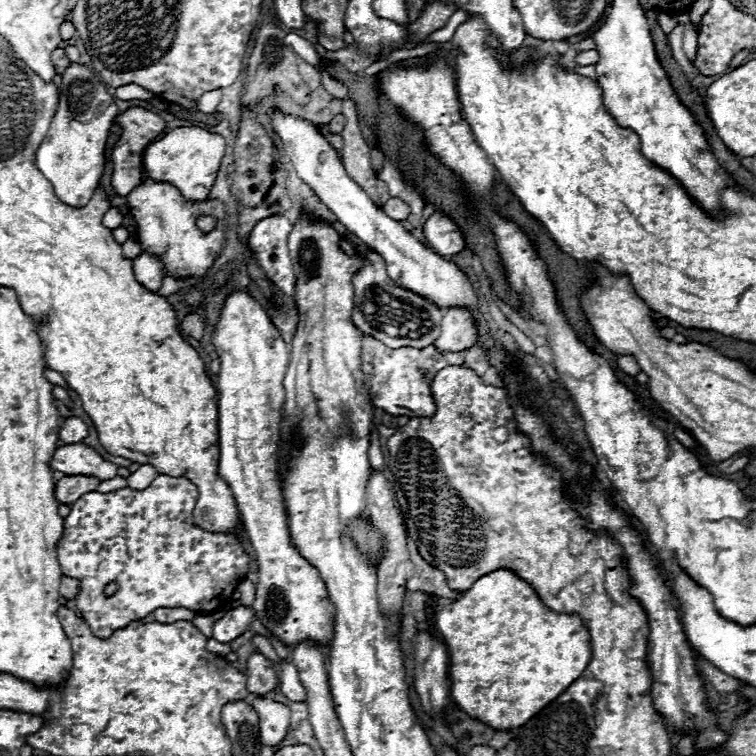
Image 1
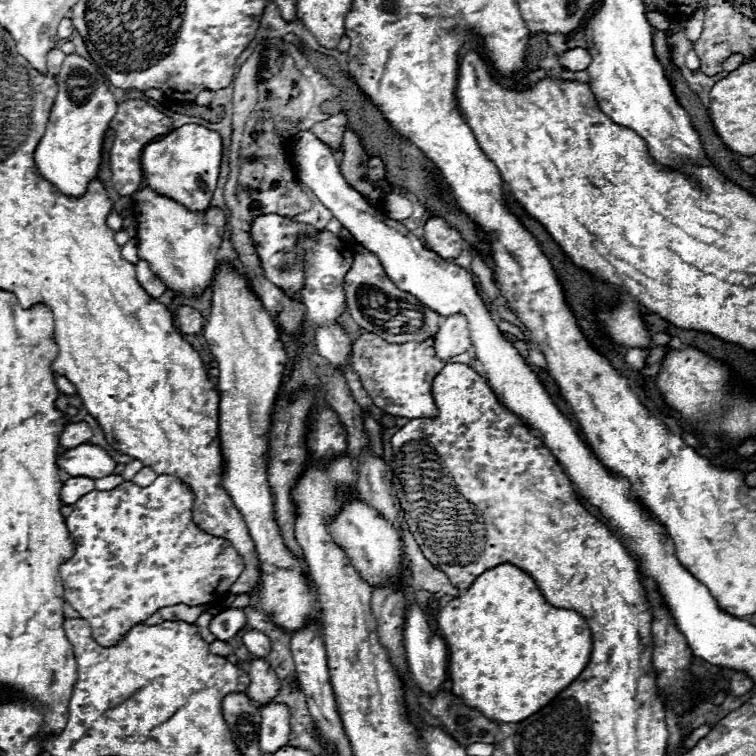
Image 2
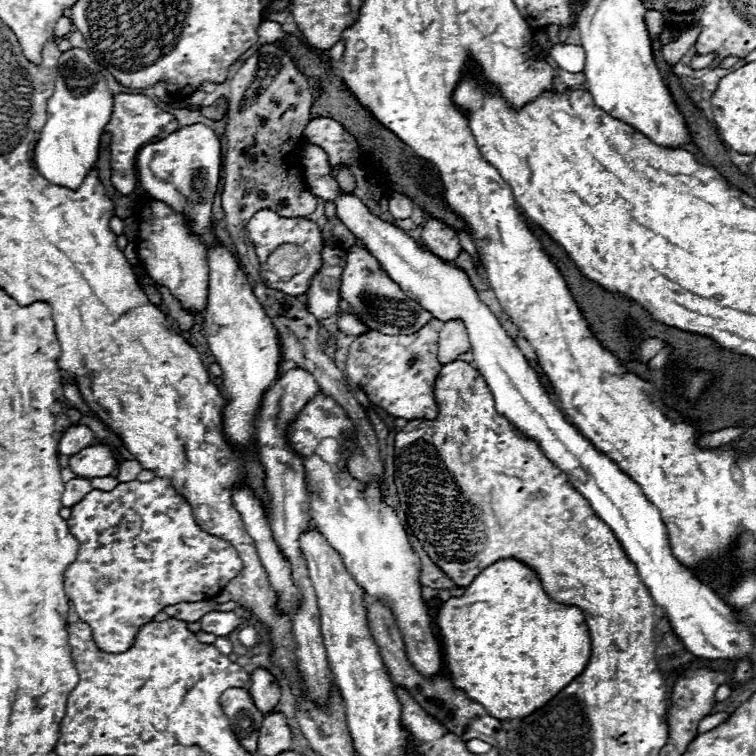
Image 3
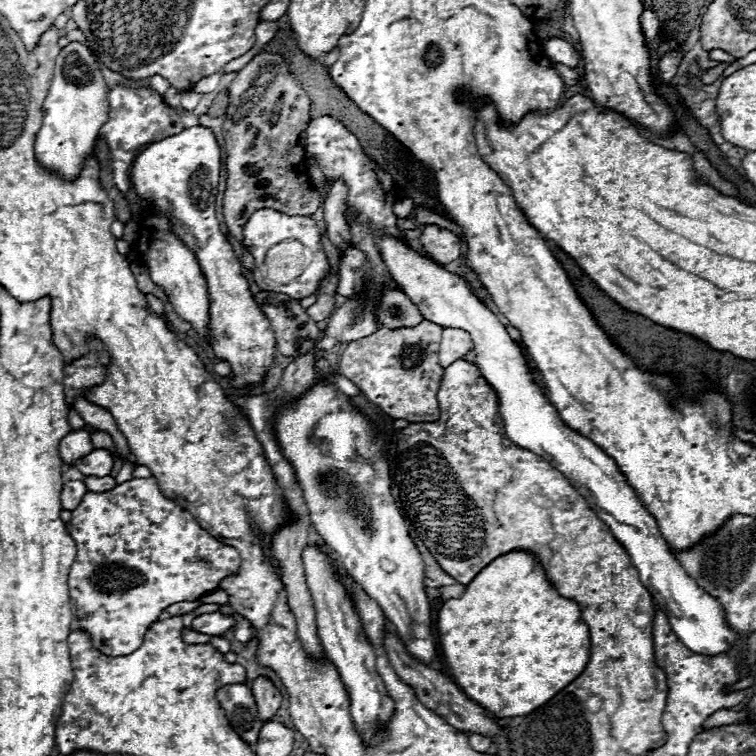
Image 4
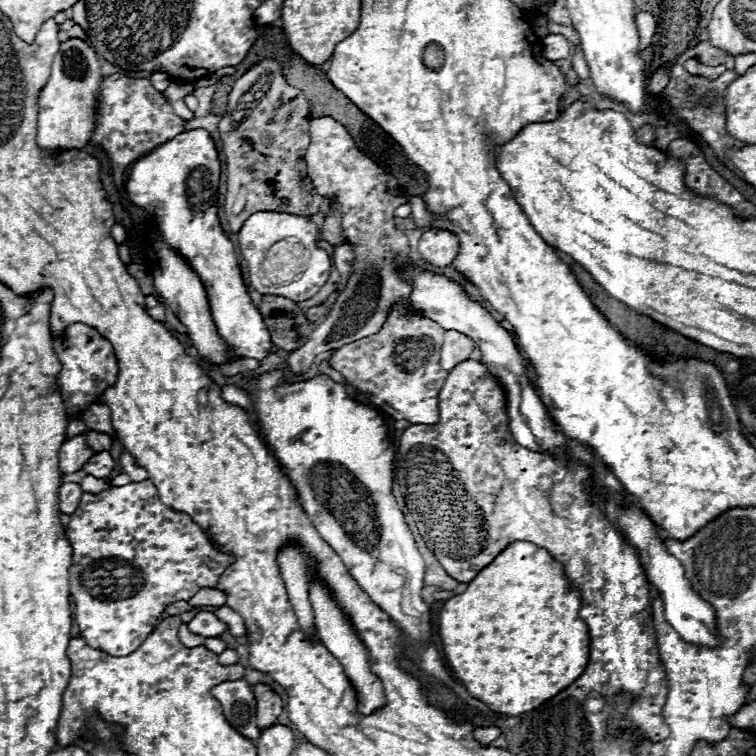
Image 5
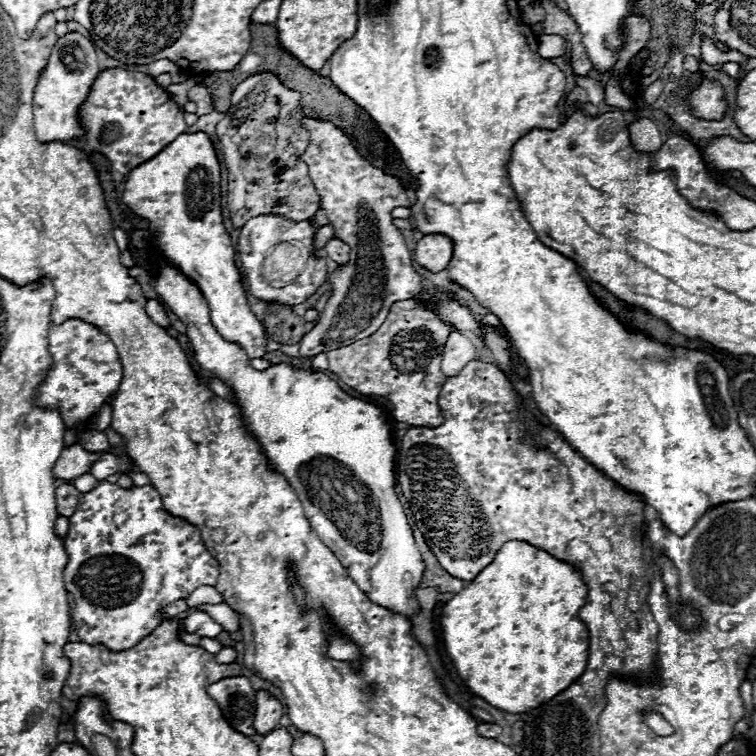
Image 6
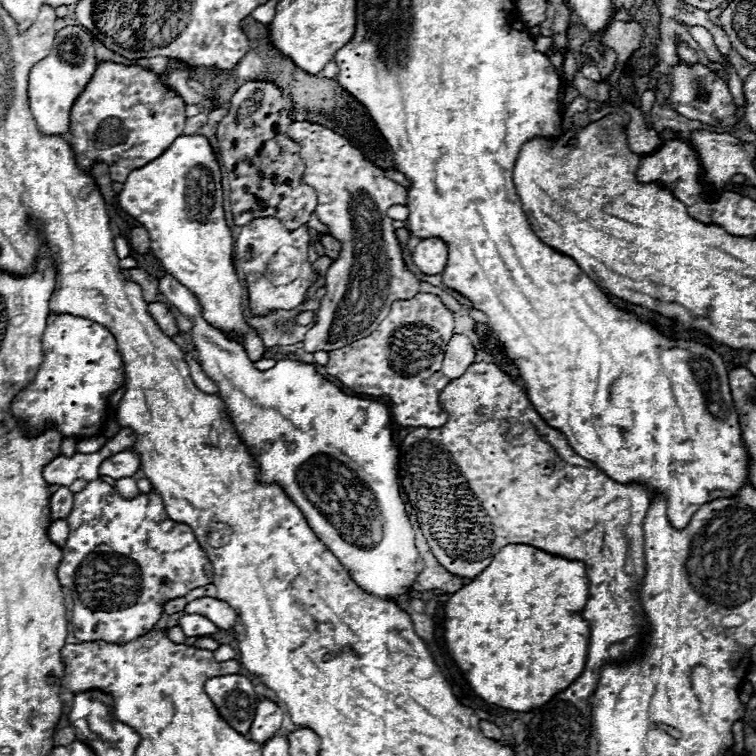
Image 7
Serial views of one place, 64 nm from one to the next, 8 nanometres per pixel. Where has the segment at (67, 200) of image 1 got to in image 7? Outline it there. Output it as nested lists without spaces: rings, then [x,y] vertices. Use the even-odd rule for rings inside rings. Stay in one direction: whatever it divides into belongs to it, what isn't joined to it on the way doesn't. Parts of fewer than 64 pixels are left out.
[[[66,26],[56,34],[52,52],[30,70],[30,106],[38,130],[44,136],[68,134],[70,132],[70,110],[76,98],[84,92],[96,70],[94,40],[82,26]]]

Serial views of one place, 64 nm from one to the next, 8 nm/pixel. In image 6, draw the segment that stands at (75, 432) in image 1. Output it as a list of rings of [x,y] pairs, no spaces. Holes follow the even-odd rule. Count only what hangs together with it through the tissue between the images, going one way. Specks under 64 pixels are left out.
[[[74,442],[72,446],[66,446],[60,454],[60,458],[54,464],[54,478],[70,480],[82,474],[88,474],[92,462],[96,462],[102,456],[102,452],[88,452],[80,446],[80,442]]]

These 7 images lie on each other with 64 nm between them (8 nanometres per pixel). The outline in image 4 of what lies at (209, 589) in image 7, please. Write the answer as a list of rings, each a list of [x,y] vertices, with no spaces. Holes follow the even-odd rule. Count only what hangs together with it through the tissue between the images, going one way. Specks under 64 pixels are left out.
[[[214,590],[214,592],[208,592],[206,596],[202,596],[200,600],[206,602],[206,604],[226,604],[228,602],[228,594],[224,590]]]

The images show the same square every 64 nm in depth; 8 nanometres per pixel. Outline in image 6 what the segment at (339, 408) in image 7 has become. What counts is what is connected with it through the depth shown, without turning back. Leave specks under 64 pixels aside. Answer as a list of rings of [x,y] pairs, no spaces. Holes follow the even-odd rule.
[[[164,256],[158,258],[156,292],[160,294],[162,302],[186,324],[186,336],[194,348],[194,360],[202,368],[214,372],[234,390],[238,398],[236,406],[244,414],[246,428],[260,442],[272,468],[286,476],[288,484],[300,498],[304,514],[318,538],[338,556],[338,560],[348,570],[348,576],[358,584],[360,590],[368,594],[368,598],[372,598],[372,602],[402,614],[412,622],[412,618],[422,612],[416,590],[426,566],[414,544],[412,528],[394,488],[396,446],[392,446],[390,440],[390,426],[385,411],[374,404],[348,396],[338,386],[338,382],[330,380],[322,372],[304,372],[288,364],[276,364],[262,372],[254,370],[244,350],[238,344],[224,340],[212,326],[210,310],[200,288]]]

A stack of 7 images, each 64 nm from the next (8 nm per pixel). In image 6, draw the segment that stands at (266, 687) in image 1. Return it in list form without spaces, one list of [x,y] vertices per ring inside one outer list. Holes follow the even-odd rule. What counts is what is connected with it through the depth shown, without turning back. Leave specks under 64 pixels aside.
[[[258,690],[256,692],[256,716],[254,716],[254,730],[256,730],[256,734],[264,736],[270,730],[278,728],[282,712],[284,712],[284,706],[282,706],[280,700],[276,700],[266,690]]]

